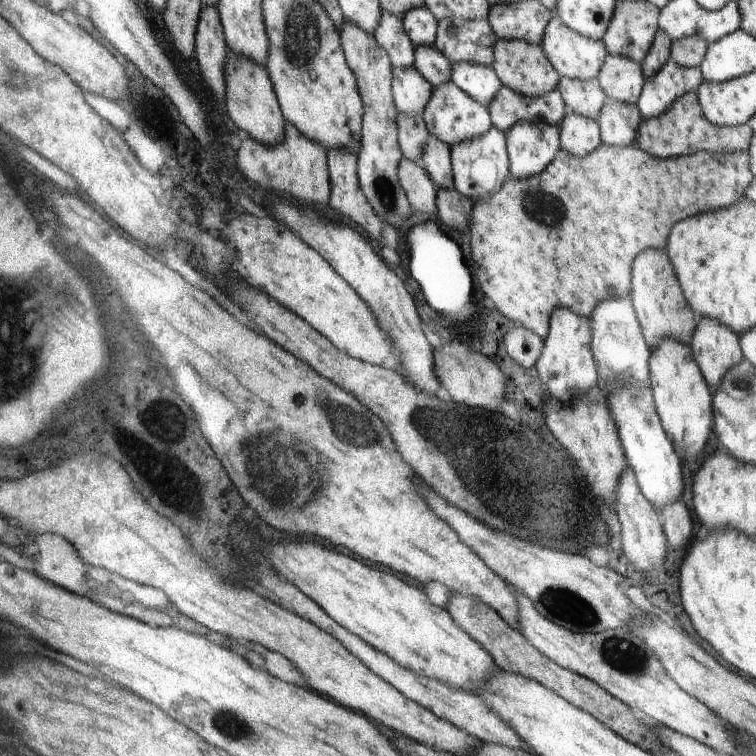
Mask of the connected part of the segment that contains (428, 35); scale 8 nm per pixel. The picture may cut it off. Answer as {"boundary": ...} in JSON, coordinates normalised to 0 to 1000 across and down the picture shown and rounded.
{"boundary":[[[553,9],[534,20],[533,36],[548,61],[574,60],[578,44],[578,26],[566,9]]]}

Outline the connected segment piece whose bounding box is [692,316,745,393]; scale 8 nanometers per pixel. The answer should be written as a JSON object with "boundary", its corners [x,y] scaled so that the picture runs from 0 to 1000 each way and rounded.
{"boundary":[[[929,419],[915,454],[918,471],[923,471],[923,481],[929,481],[927,492],[934,492],[934,503],[939,503],[944,520],[966,487],[980,481],[985,474],[979,443],[942,419]]]}

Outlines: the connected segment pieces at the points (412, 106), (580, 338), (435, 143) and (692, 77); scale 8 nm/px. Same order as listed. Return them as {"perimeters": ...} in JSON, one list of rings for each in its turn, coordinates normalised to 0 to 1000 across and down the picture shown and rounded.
{"perimeters":[[[[520,89],[519,120],[526,148],[557,153],[573,116],[550,89]]],[[[738,407],[733,413],[733,423],[728,423],[728,437],[720,447],[718,463],[710,476],[716,504],[722,509],[722,519],[734,524],[741,532],[750,533],[765,522],[786,513],[791,495],[780,466],[780,450],[784,450],[784,439],[780,439],[778,423],[759,415],[754,407]]],[[[567,177],[554,209],[554,216],[560,218],[577,249],[601,247],[594,190],[585,188],[578,180]]],[[[886,77],[870,97],[853,106],[840,136],[852,156],[869,155],[884,147],[902,126],[921,120],[931,106],[925,87],[902,90]]]]}

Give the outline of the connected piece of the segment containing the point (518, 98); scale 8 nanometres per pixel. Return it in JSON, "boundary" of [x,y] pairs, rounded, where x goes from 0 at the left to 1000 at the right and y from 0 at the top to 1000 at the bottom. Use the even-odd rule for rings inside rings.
{"boundary":[[[667,112],[644,143],[651,151],[652,167],[663,171],[665,176],[689,159],[739,167],[751,151],[746,130],[738,119],[717,127],[700,128]]]}

